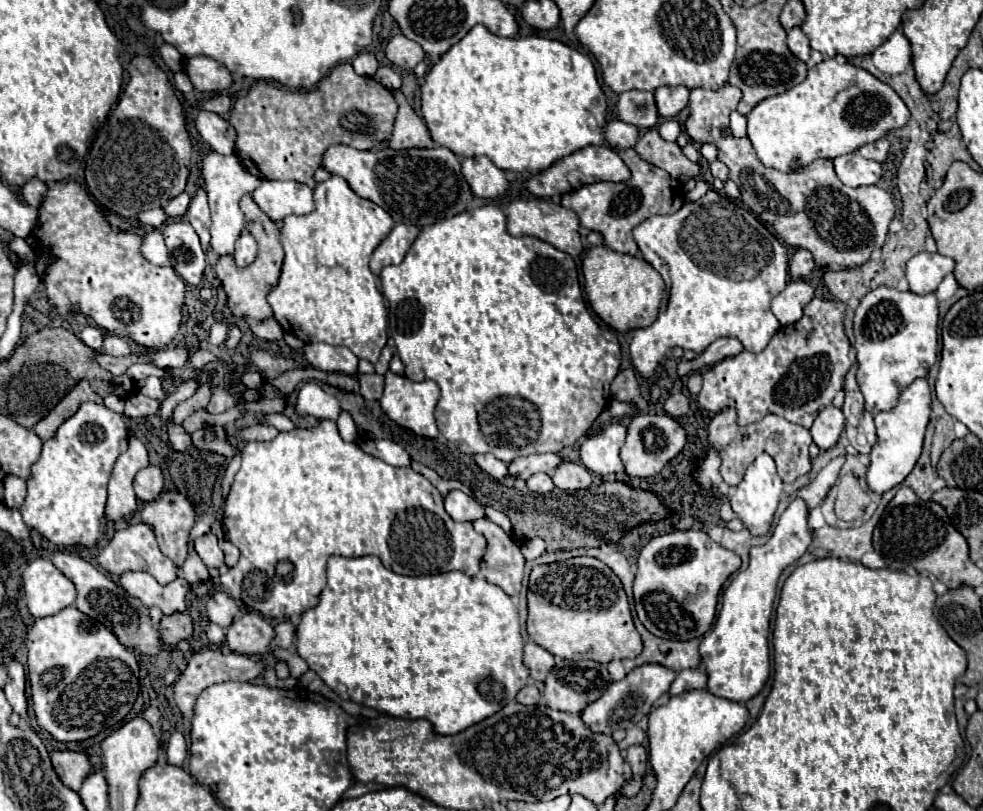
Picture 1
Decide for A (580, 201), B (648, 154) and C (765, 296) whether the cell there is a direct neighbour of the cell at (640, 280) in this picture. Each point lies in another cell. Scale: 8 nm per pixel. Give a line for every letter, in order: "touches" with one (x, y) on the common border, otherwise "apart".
A: touches (620, 251)
B: apart
C: touches (664, 291)

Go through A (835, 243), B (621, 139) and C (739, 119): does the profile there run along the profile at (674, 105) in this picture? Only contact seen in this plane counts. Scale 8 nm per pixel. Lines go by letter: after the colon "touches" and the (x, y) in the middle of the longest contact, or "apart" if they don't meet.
A: touches (688, 97)
B: apart
C: apart

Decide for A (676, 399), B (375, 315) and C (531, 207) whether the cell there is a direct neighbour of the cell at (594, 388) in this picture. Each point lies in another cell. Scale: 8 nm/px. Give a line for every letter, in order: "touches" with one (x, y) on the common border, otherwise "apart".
A: apart
B: touches (386, 305)
C: touches (535, 237)

